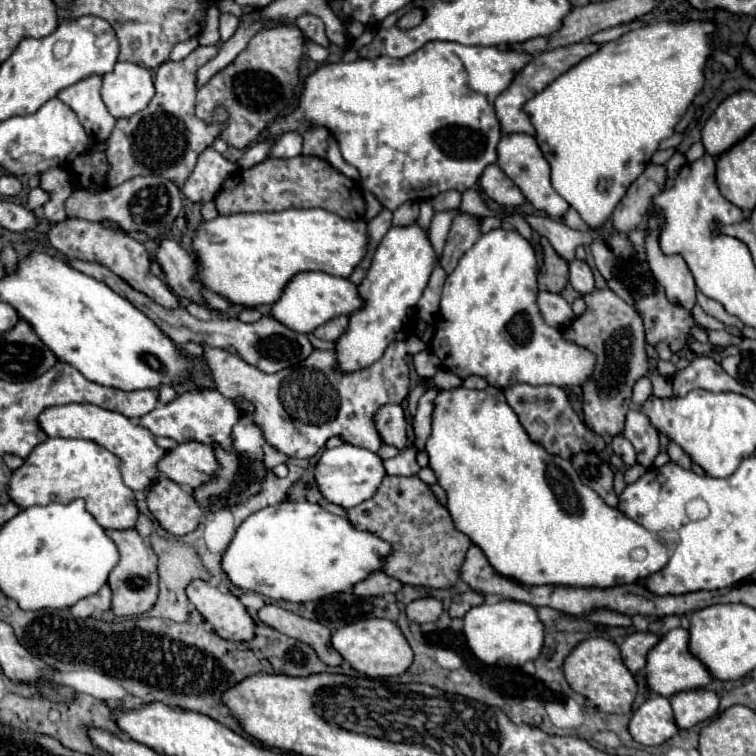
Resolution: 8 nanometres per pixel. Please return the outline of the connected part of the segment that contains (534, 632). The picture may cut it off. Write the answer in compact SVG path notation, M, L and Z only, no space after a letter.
M500 600L496 604L474 606L464 616L464 636L468 648L484 664L522 666L528 660L536 660L540 654L544 644L544 626L538 620L534 606L514 600Z

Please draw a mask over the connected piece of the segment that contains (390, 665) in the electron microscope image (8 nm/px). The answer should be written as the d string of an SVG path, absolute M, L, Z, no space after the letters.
M368 618L354 624L346 624L344 628L332 634L332 646L356 672L368 678L398 676L406 672L408 666L412 664L412 650L406 638L402 636L400 628L384 618Z

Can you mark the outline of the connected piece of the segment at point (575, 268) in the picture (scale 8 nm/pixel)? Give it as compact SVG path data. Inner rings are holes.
M574 258L570 262L570 284L580 294L588 294L594 290L594 276L590 272L590 266L584 260Z

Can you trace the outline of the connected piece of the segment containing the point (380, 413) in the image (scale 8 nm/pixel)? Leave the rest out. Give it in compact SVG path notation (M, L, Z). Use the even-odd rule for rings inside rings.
M384 404L374 414L374 426L384 444L396 446L398 450L402 450L406 446L408 436L406 436L406 418L404 418L402 406Z

